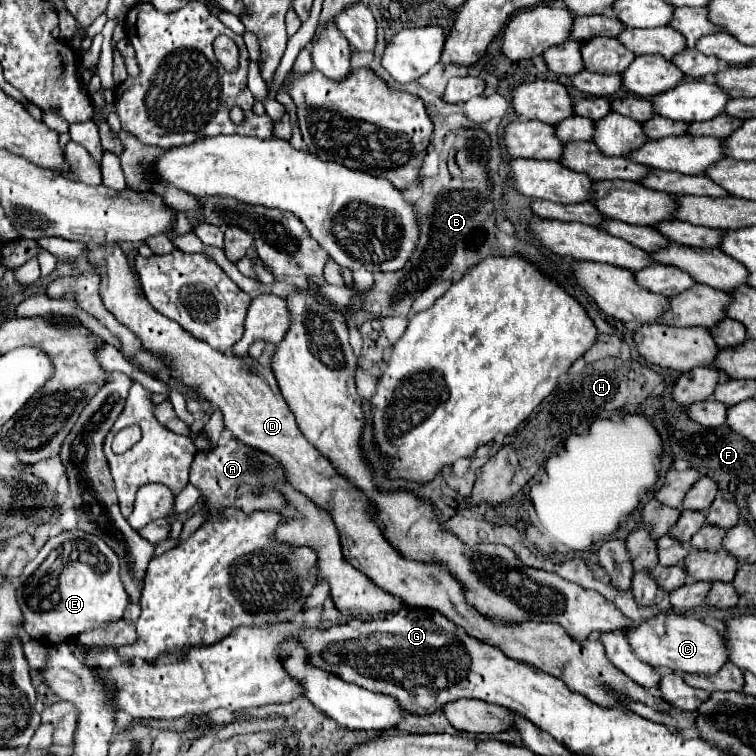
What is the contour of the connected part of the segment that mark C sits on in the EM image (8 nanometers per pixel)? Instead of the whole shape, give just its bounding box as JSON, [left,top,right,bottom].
[625,611,727,675]

